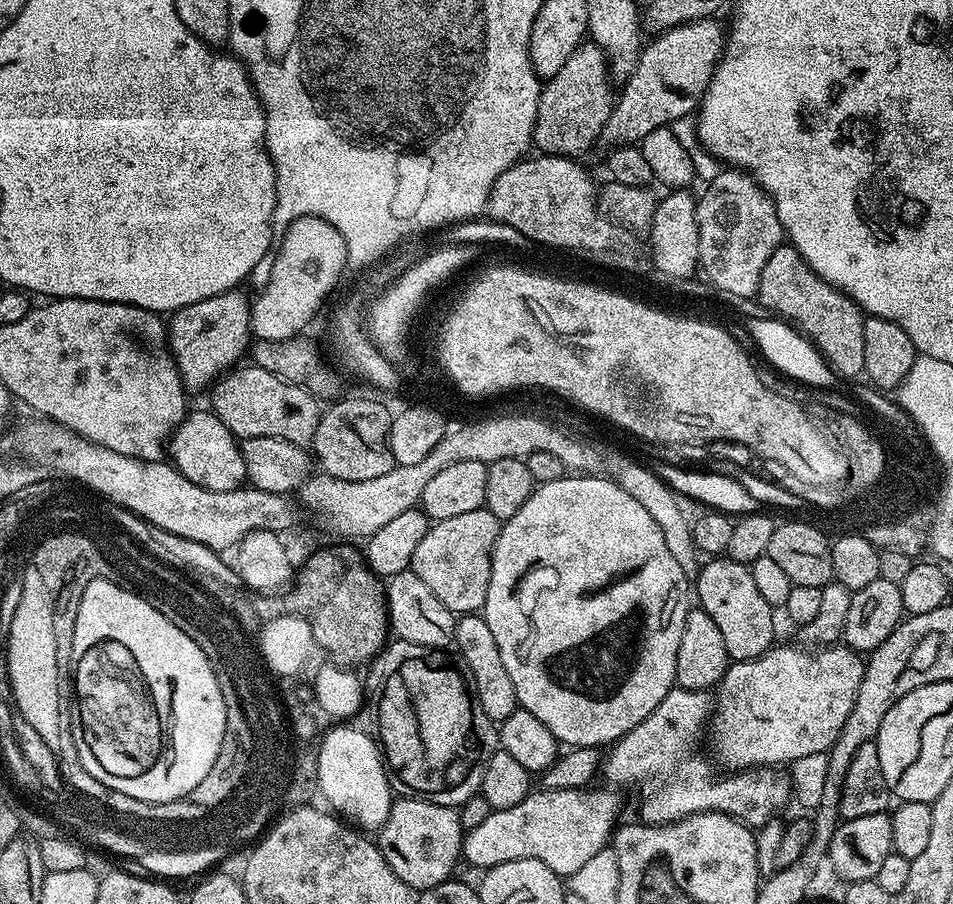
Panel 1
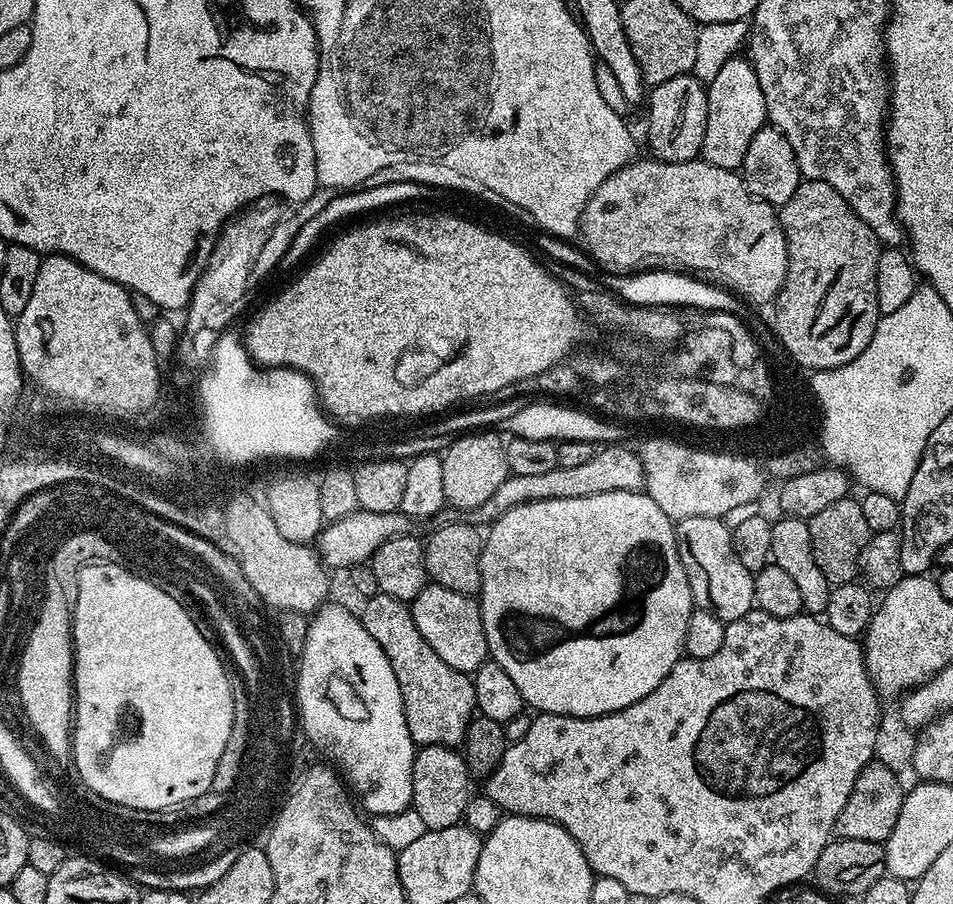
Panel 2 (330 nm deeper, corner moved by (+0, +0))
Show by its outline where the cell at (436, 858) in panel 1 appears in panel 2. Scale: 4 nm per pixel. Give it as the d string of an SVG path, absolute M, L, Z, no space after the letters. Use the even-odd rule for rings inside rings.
M425 744L413 758L413 794L410 808L417 812L428 830L442 830L464 819L470 799L470 773L463 755L447 744Z

